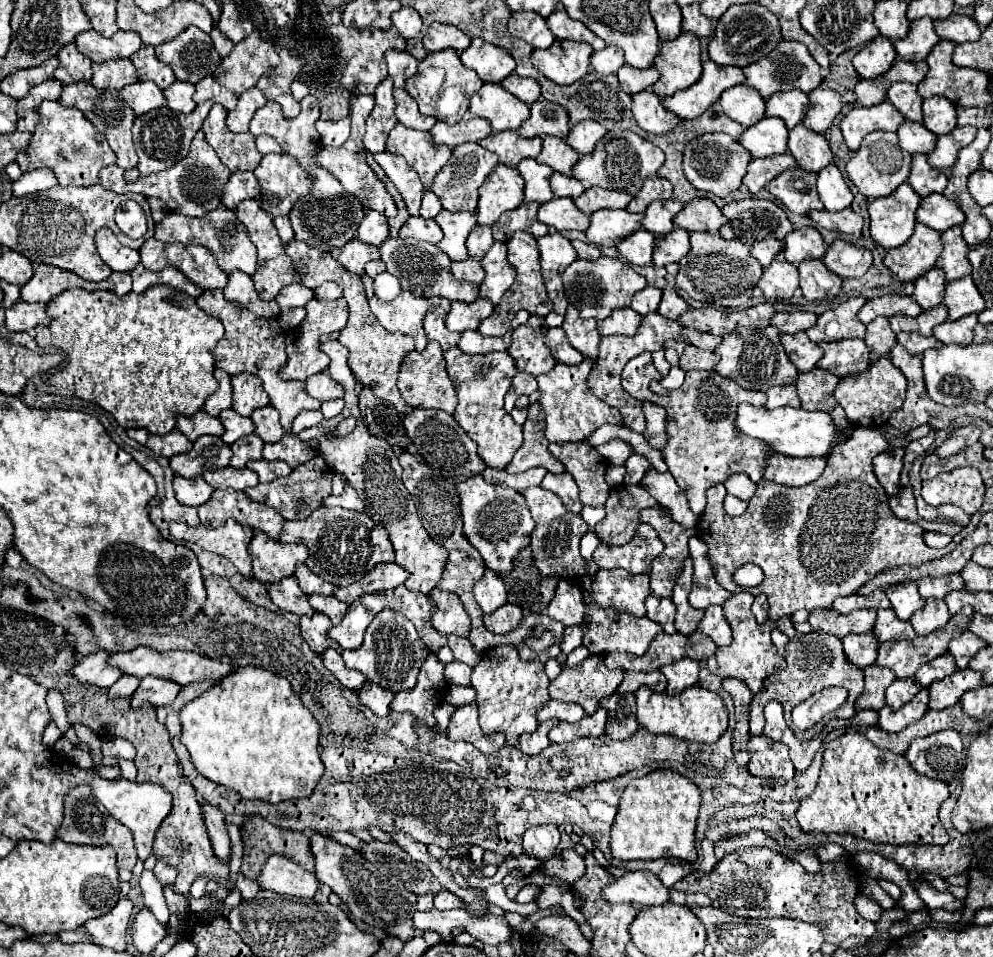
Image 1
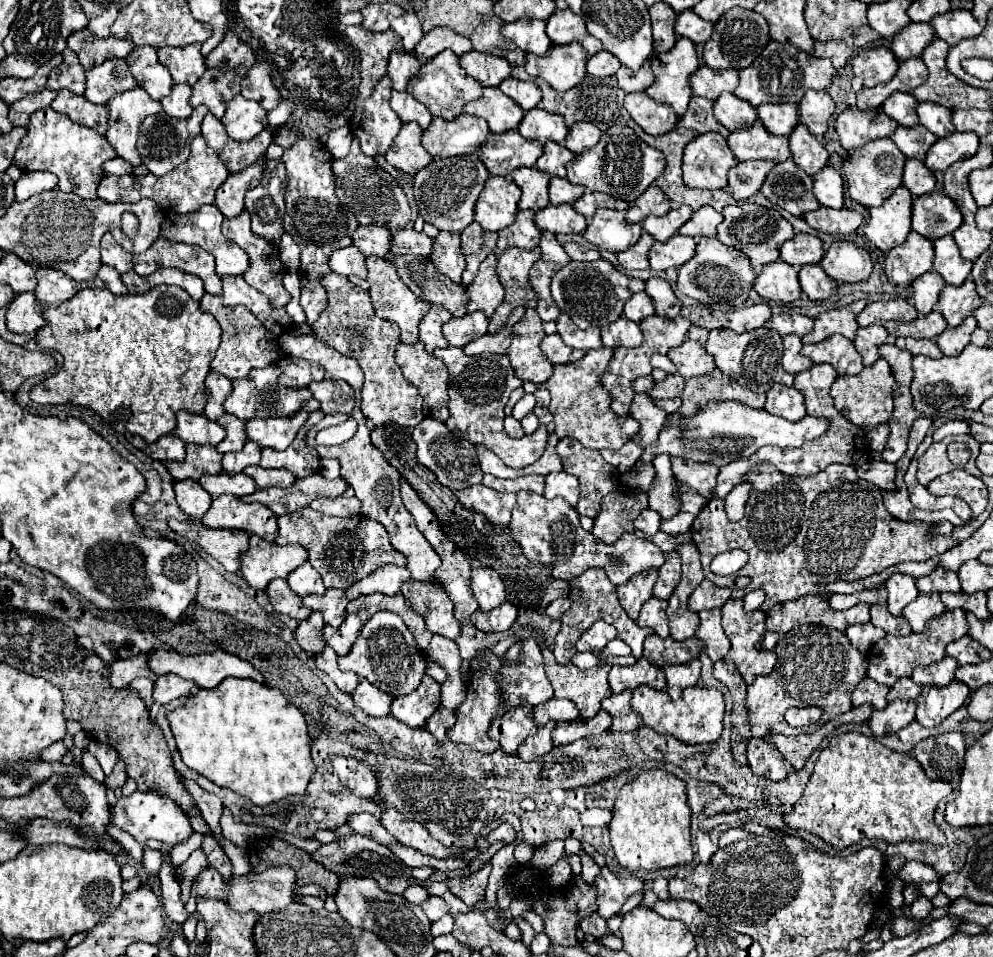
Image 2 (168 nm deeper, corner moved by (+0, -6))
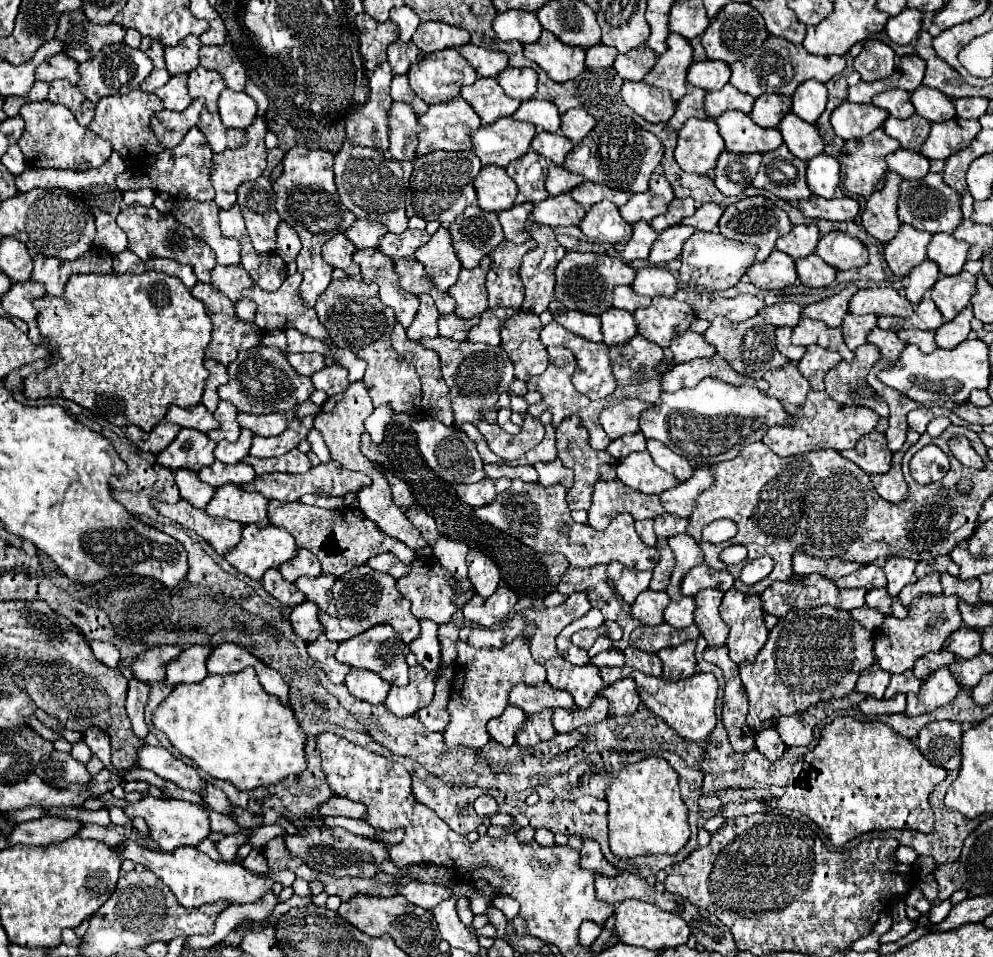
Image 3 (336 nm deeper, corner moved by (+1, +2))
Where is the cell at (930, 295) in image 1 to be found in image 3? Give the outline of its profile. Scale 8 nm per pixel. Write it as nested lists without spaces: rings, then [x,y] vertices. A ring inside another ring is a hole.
[[[924,260],[920,266],[916,266],[908,274],[908,286],[906,286],[906,298],[912,304],[918,304],[922,296],[934,286],[938,280],[938,266],[932,260]]]

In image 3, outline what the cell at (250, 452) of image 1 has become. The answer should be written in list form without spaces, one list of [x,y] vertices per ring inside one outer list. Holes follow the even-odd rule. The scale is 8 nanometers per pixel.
[[[242,430],[238,442],[226,442],[226,440],[222,440],[222,442],[218,442],[214,454],[224,464],[238,464],[244,456],[248,456],[252,438],[254,438],[254,434],[250,430]]]

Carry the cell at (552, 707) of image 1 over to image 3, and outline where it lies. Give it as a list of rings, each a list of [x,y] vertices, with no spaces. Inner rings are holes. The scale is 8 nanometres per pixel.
[[[518,684],[510,692],[510,704],[522,708],[528,716],[538,714],[544,708],[570,708],[574,706],[574,700],[568,692],[558,690],[550,684],[538,684],[538,686],[524,686]]]

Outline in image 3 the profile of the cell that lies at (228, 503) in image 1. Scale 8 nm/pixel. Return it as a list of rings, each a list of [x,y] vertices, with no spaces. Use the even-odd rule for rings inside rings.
[[[234,484],[220,486],[206,506],[208,516],[228,518],[242,524],[256,524],[258,528],[266,528],[270,524],[266,512],[266,496],[262,496],[260,492],[246,492]]]

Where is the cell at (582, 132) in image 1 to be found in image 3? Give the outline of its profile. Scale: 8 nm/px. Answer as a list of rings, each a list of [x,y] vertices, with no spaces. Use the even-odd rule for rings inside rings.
[[[574,108],[562,116],[560,130],[568,140],[572,140],[572,144],[578,144],[578,142],[582,142],[582,138],[588,136],[588,132],[594,128],[594,124],[596,124],[594,118],[586,110]]]

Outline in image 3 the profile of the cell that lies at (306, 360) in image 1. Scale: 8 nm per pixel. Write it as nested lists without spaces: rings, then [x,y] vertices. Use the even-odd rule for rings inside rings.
[[[286,354],[286,358],[288,358],[290,366],[302,376],[310,376],[326,366],[324,356],[320,356],[320,354]]]

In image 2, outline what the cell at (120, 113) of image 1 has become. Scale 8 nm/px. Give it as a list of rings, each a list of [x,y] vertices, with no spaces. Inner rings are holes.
[[[59,90],[57,98],[51,102],[51,108],[55,112],[67,114],[73,122],[93,128],[99,134],[103,134],[103,128],[107,128],[107,106],[97,106],[87,102],[83,96],[75,96],[73,92]]]

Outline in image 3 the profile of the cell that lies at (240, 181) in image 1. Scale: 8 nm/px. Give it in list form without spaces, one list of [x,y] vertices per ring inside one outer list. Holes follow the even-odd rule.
[[[256,118],[248,128],[246,128],[246,136],[248,136],[248,144],[242,148],[234,148],[234,150],[226,150],[222,154],[214,156],[214,172],[210,176],[212,186],[216,190],[216,198],[214,202],[228,210],[234,206],[236,202],[236,190],[240,184],[248,182],[248,180],[256,180],[264,168],[266,168],[266,146],[264,146],[264,134],[266,134],[266,122],[262,118]]]

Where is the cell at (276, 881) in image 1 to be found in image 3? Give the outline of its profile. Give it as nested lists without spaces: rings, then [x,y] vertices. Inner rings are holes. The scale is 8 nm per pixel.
[[[128,840],[124,846],[120,846],[120,856],[152,870],[158,878],[162,878],[162,882],[176,894],[178,902],[186,908],[198,908],[206,902],[218,902],[218,900],[226,900],[230,904],[258,902],[274,886],[274,880],[268,874],[246,870],[240,862],[210,860],[208,854],[190,846],[176,848],[174,852],[158,852],[158,850],[142,848],[140,844]]]

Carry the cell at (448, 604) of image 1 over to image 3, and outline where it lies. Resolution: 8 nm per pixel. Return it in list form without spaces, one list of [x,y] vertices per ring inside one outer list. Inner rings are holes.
[[[416,558],[412,562],[410,574],[402,576],[396,584],[398,592],[412,602],[412,614],[418,620],[432,620],[436,624],[446,624],[452,614],[462,608],[474,594],[470,580],[454,580],[434,558]]]

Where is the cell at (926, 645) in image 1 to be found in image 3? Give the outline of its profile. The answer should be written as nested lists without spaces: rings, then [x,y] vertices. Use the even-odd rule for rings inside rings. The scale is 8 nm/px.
[[[920,596],[912,602],[908,616],[904,620],[898,620],[894,616],[886,616],[882,628],[874,630],[874,656],[876,664],[888,672],[898,674],[904,670],[910,670],[914,662],[928,654],[928,652],[940,652],[944,640],[962,626],[962,618],[958,612],[958,596]]]

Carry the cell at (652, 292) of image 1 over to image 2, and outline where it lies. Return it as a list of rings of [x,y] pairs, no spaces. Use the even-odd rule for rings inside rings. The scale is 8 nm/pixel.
[[[637,292],[633,294],[627,302],[625,302],[625,308],[623,308],[623,316],[633,320],[633,322],[641,322],[643,318],[647,316],[653,316],[655,314],[655,308],[651,304],[651,298],[645,294],[645,292]]]

